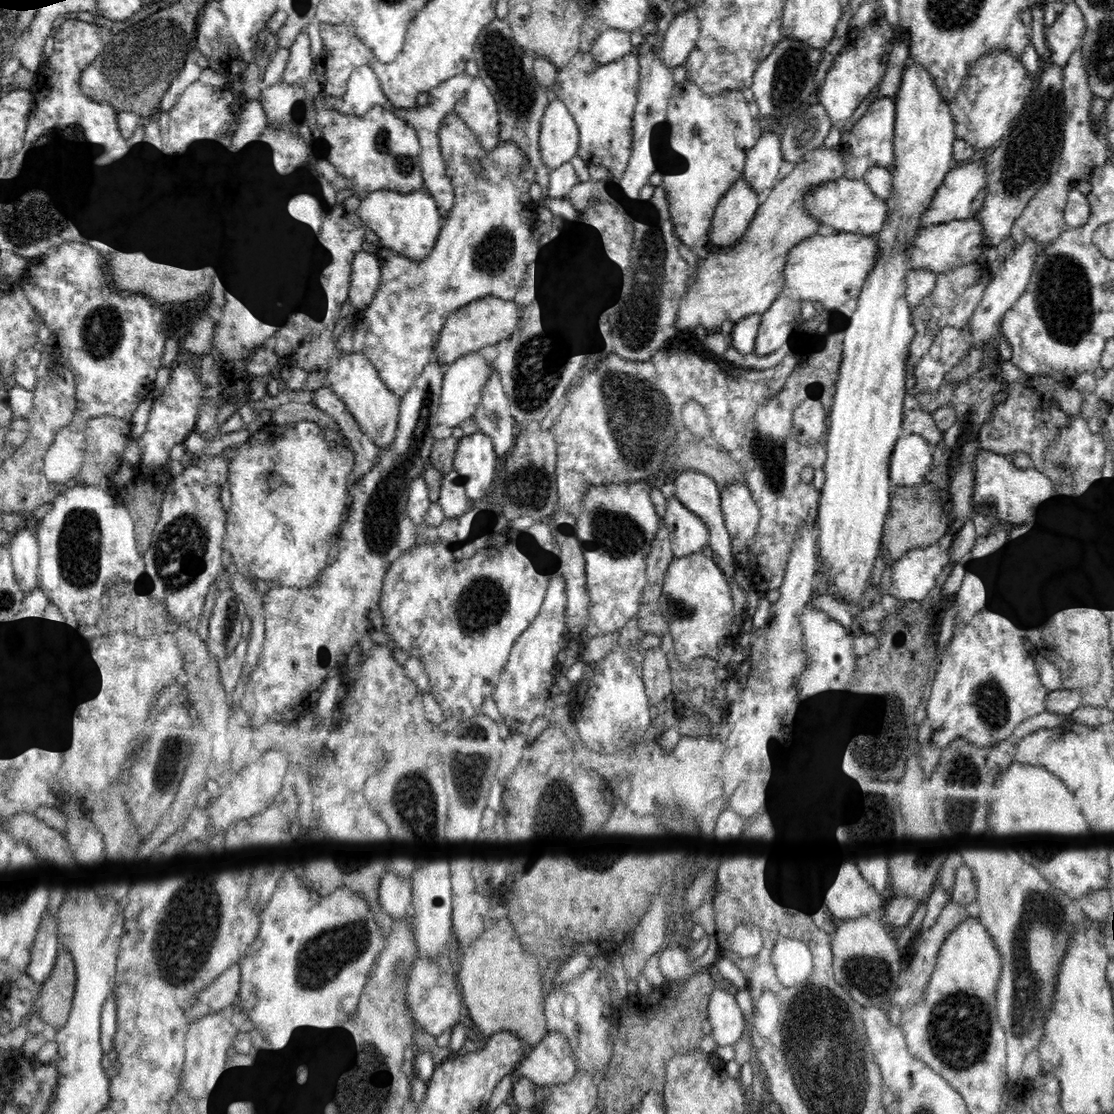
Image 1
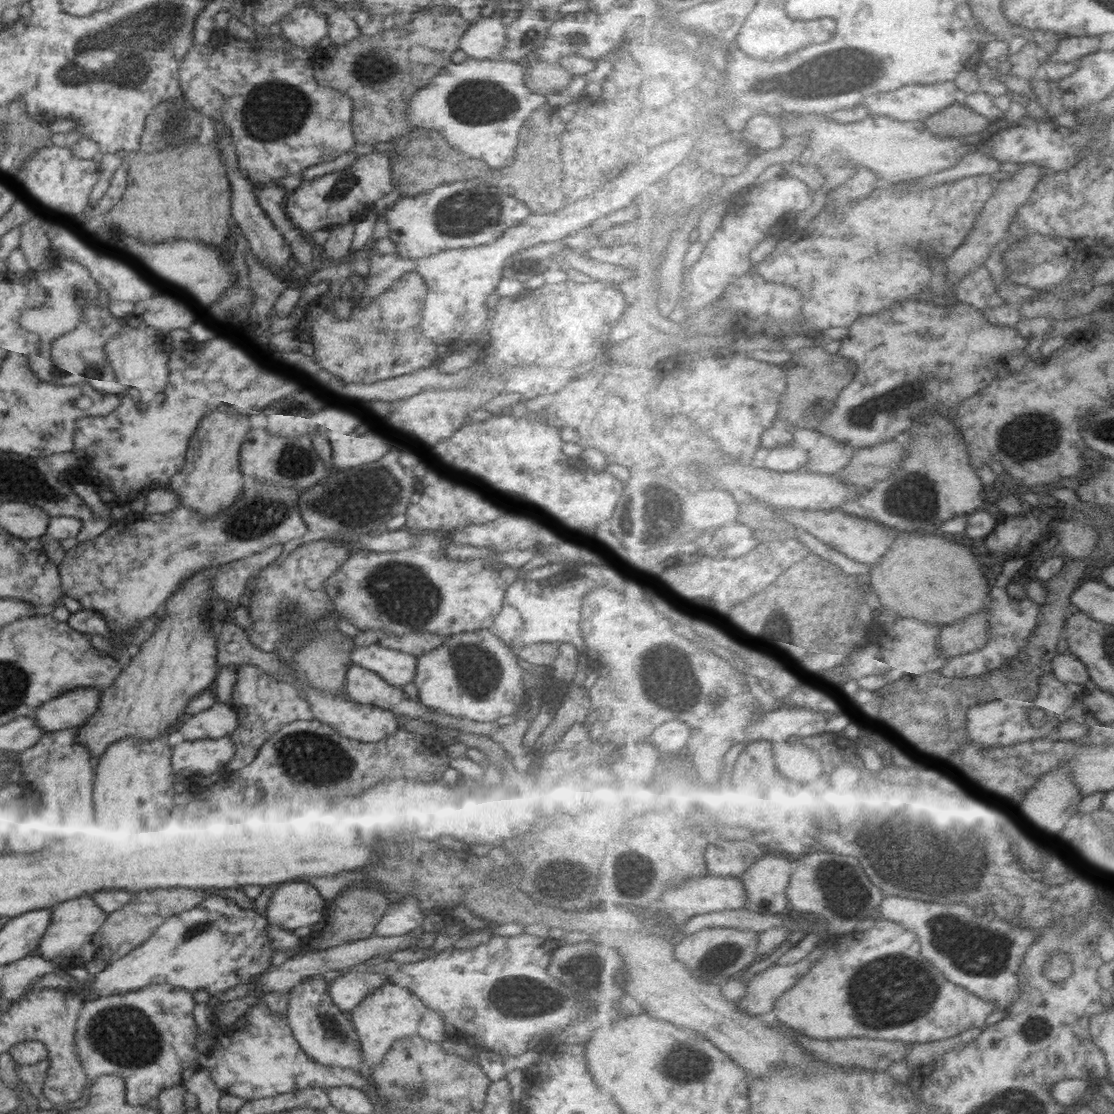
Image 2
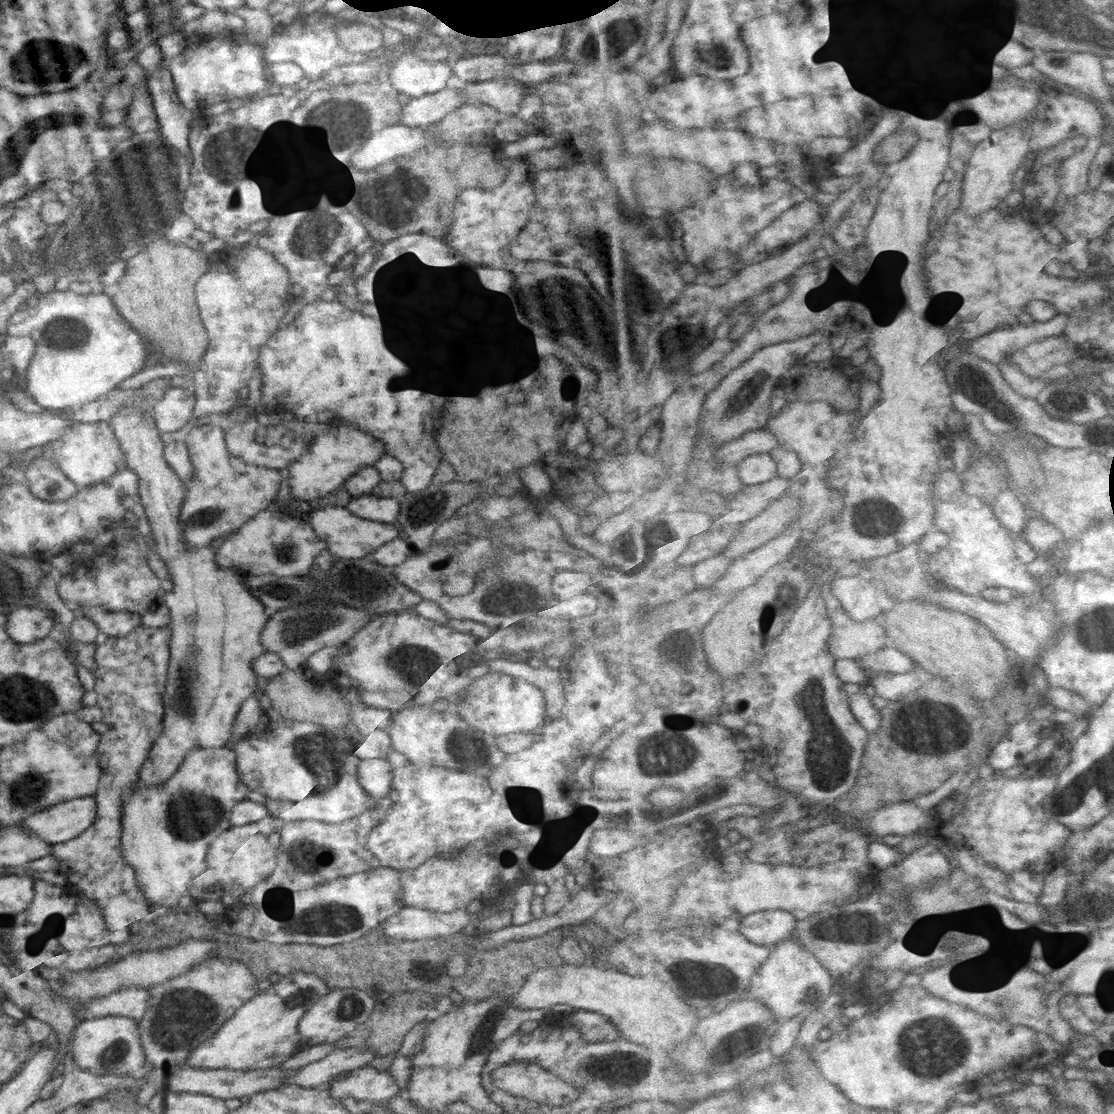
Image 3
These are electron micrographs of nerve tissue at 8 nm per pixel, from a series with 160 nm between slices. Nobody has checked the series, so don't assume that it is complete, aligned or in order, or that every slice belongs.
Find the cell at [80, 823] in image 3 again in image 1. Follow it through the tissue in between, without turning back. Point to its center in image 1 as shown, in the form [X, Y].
[733, 213]

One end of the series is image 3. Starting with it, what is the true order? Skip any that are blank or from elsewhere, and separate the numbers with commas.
3, 2, 1

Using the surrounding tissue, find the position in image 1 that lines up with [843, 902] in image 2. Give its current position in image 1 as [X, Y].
[876, 970]

